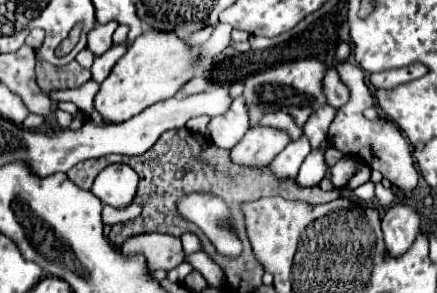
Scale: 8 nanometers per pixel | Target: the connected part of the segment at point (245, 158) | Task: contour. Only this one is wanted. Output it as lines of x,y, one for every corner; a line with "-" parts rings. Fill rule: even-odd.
254,126
246,136
230,150
230,158
238,166
262,168
268,166
278,152
288,144
288,136
276,128

